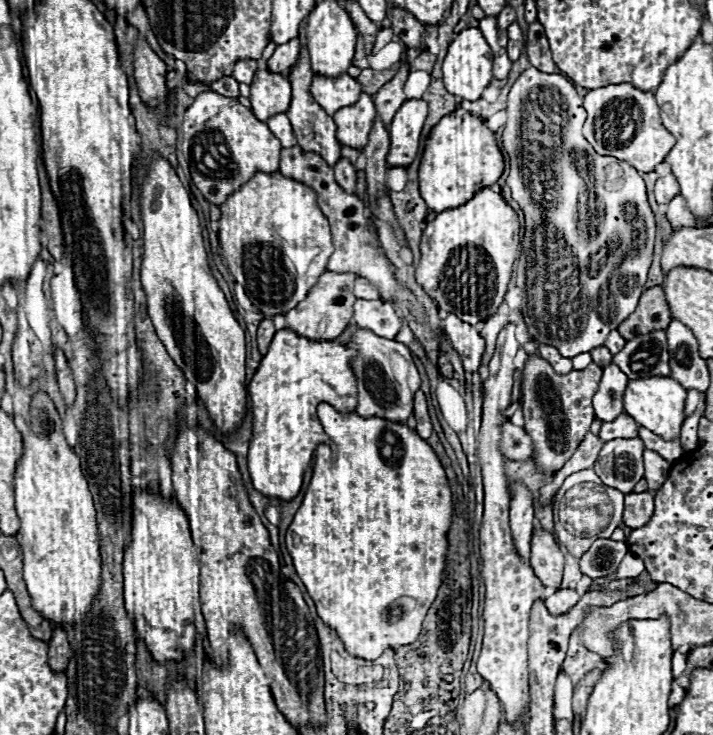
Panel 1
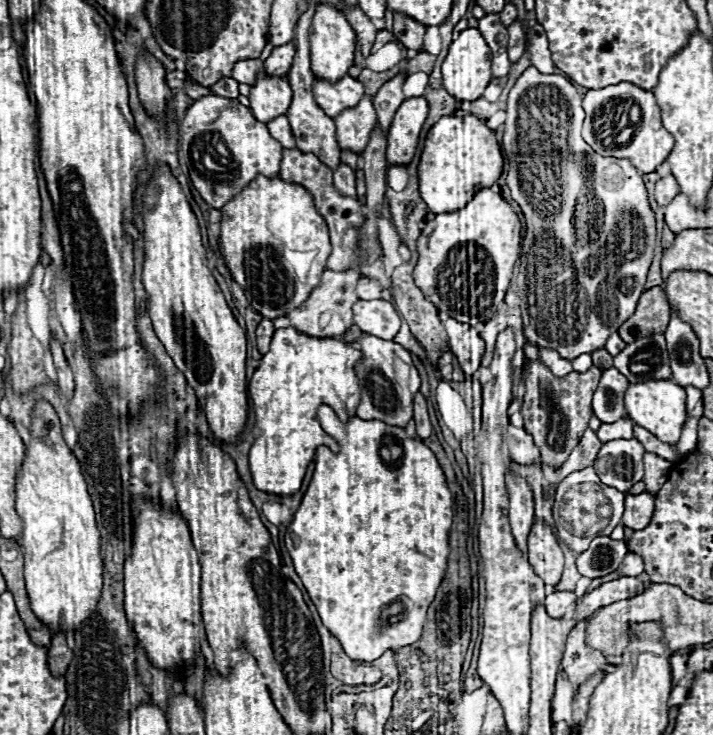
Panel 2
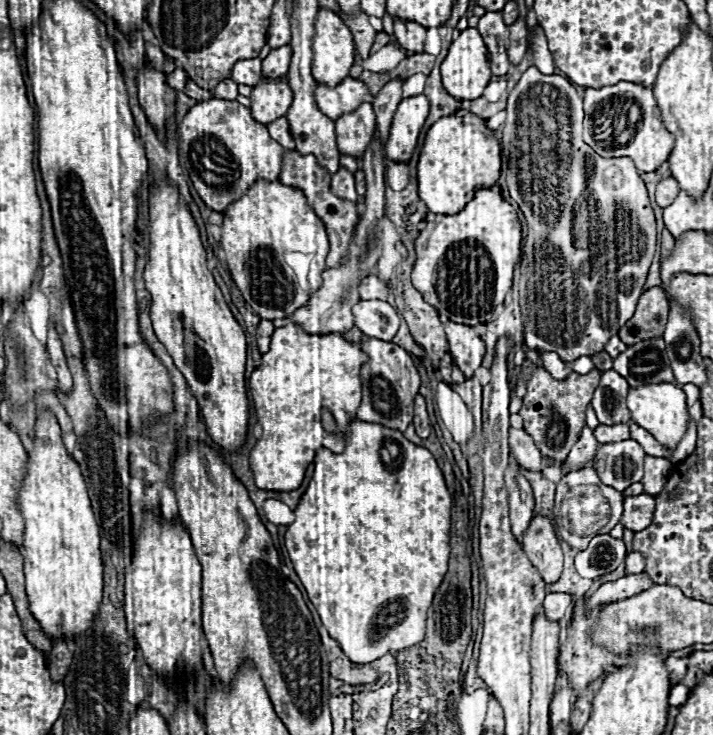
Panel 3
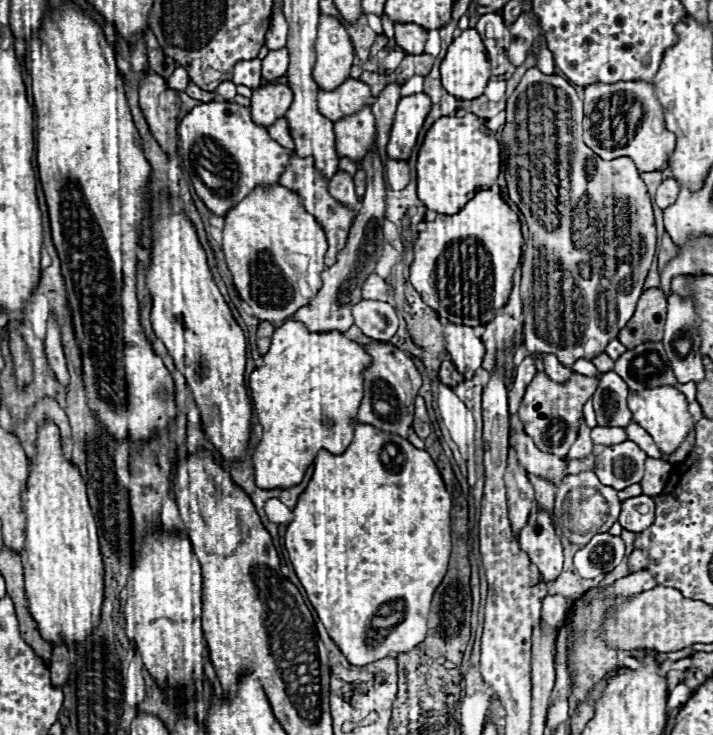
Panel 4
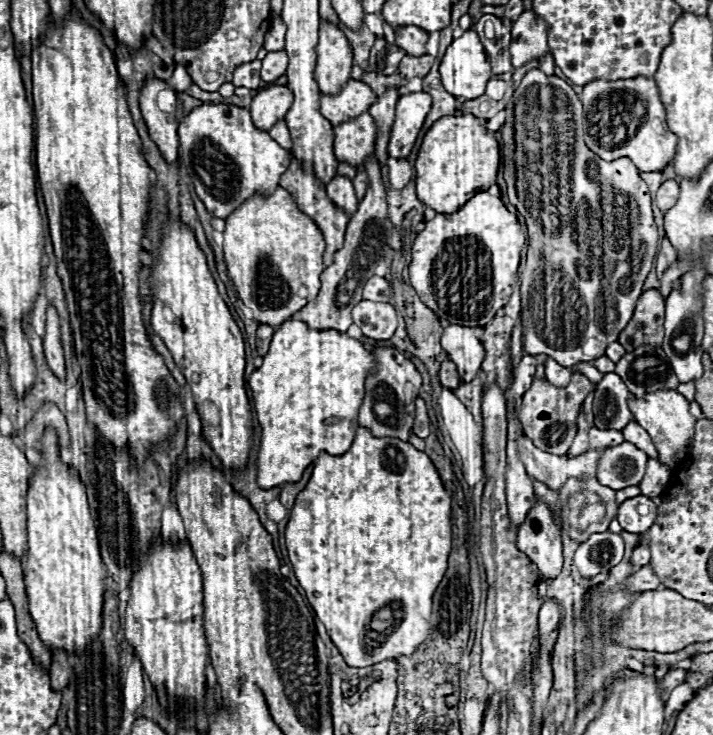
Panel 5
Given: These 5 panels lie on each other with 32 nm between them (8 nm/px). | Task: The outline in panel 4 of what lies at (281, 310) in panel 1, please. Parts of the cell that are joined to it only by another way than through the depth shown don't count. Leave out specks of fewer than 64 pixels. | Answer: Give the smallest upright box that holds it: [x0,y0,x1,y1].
[224,184,326,324]

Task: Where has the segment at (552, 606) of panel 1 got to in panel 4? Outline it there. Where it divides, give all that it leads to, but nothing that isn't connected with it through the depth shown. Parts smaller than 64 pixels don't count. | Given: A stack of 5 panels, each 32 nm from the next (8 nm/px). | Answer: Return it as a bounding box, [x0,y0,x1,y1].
[542,596,566,628]

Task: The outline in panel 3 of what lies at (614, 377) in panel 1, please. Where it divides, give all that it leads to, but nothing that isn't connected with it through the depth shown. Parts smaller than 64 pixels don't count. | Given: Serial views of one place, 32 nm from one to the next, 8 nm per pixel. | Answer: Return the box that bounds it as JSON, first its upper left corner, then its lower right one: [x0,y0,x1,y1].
[592,370,630,424]

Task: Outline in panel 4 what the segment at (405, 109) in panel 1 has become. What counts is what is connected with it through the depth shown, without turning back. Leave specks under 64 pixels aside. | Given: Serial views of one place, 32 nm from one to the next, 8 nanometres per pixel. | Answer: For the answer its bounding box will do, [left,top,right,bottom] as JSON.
[386,92,430,160]

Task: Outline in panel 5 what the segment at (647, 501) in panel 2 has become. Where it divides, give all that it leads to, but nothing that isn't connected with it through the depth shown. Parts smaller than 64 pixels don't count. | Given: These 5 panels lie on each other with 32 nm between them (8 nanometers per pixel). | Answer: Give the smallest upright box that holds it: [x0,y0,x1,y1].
[618,496,656,534]

